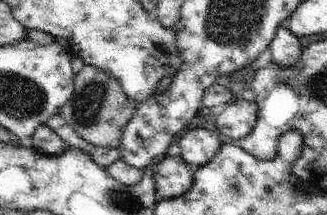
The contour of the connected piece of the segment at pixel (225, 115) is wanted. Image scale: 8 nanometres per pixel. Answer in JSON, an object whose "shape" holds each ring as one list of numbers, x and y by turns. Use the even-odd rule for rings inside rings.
{"shape":[[234,101,217,111,215,130,228,138,240,140,254,130,258,120,258,105,254,101]]}

